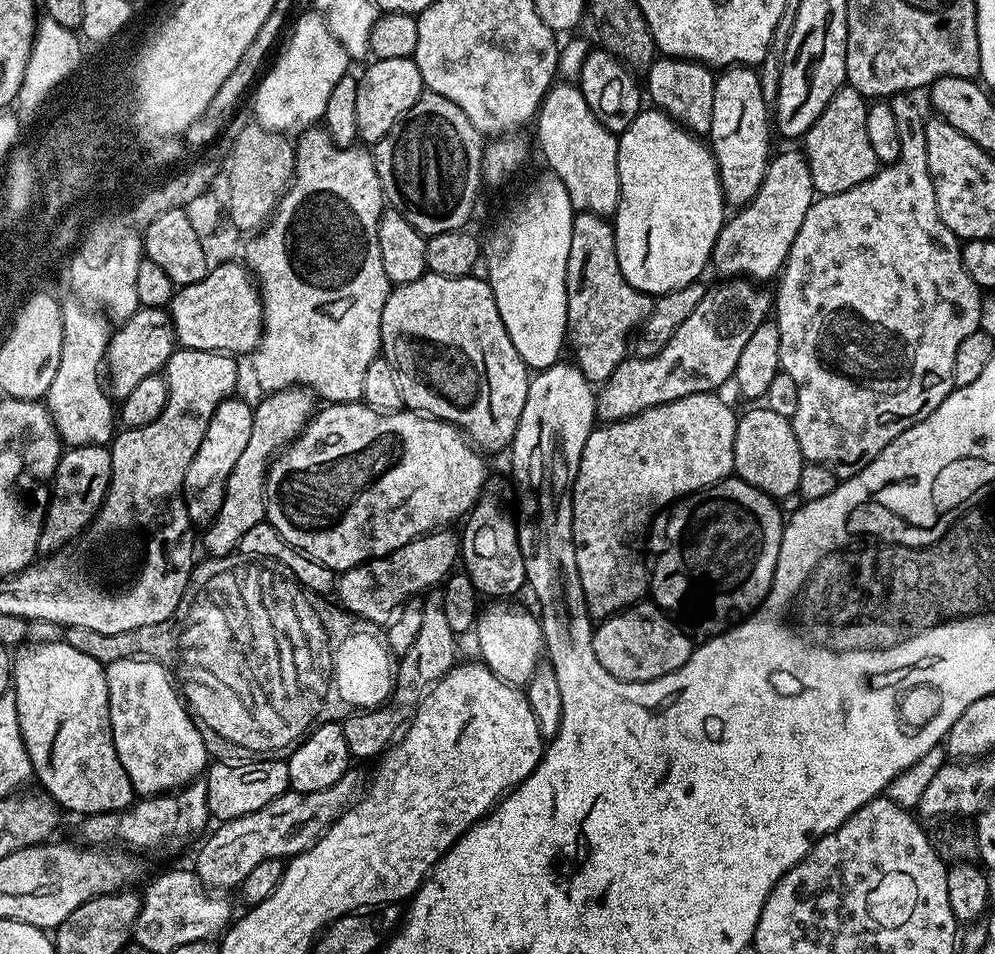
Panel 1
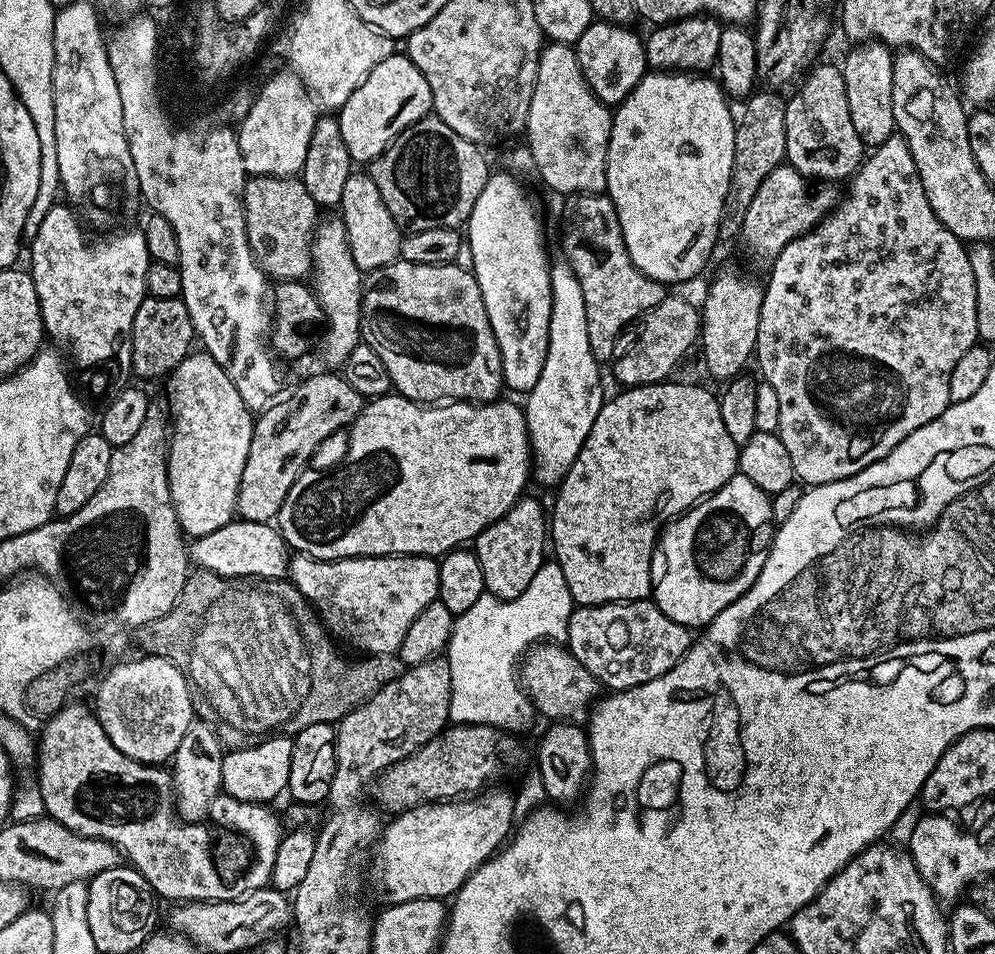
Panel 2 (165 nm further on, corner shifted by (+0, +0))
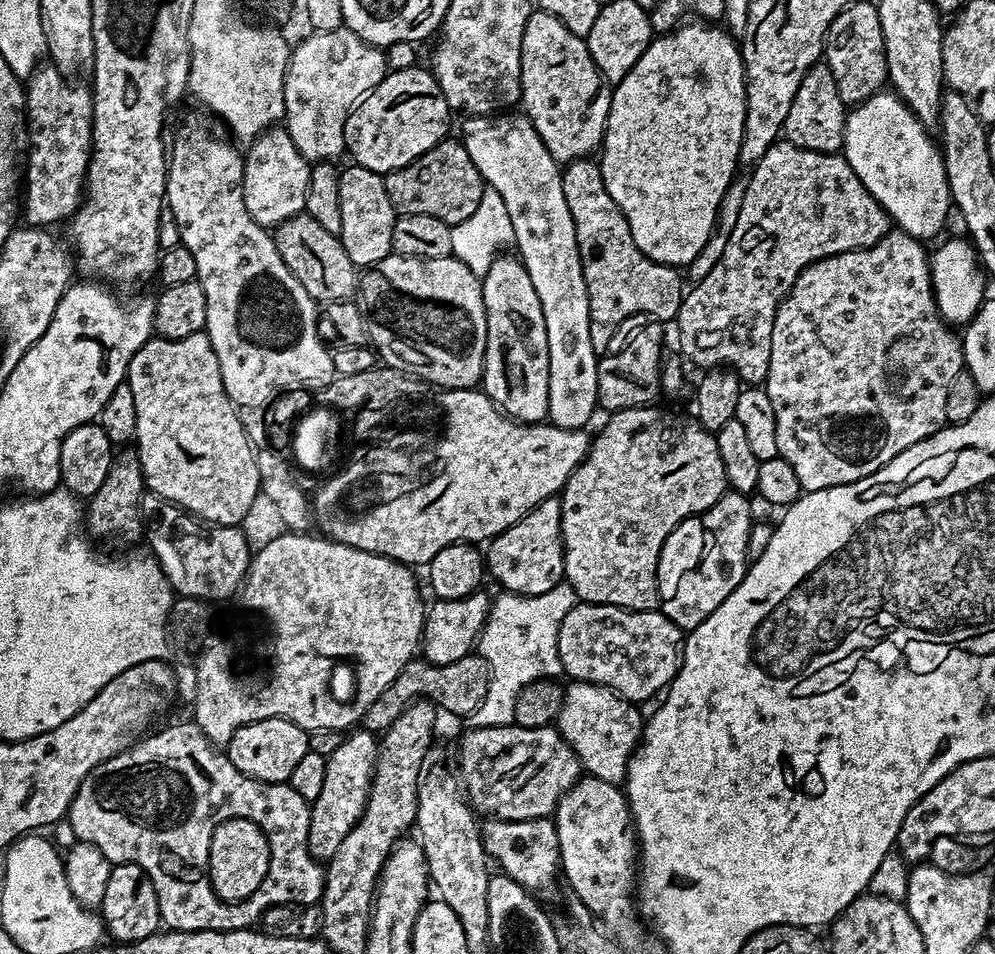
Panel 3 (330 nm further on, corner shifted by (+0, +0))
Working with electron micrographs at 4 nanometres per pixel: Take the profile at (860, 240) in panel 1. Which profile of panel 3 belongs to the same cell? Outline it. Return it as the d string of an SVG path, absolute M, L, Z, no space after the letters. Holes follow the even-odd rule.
M889 230L874 246L827 256L806 266L806 270L798 274L792 289L778 306L774 318L774 334L770 338L770 366L762 387L774 406L774 423L778 425L778 456L790 462L804 492L858 482L886 466L886 462L902 454L902 450L930 438L948 424L946 394L950 394L950 382L954 382L956 375L964 368L964 346L961 337L951 332L953 329L937 308L930 252L924 248L927 247L910 234Z

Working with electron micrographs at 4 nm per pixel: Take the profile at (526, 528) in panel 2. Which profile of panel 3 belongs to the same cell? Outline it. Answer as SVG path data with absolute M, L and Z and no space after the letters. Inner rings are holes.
M559 495L538 502L514 526L493 536L486 548L486 572L501 584L505 593L520 596L544 594L564 580L562 506ZM489 547L489 548L488 548ZM488 548L488 552L487 552Z

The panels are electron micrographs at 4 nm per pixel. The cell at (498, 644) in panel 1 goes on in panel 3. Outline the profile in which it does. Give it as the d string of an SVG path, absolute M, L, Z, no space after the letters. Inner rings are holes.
M572 680L569 685L564 688L564 701L554 721L560 737L574 750L581 769L587 775L602 778L602 782L623 785L628 775L630 758L640 743L645 717L640 717L636 709L639 707L633 701L604 684Z

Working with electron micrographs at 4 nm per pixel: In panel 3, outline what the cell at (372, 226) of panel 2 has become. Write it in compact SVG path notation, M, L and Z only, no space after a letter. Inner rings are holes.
M353 163L351 167L345 167L340 173L338 202L342 202L342 230L338 235L350 262L357 269L367 270L382 262L382 258L393 255L392 235L398 213L390 202L390 194L386 194L381 173L366 170L358 163Z

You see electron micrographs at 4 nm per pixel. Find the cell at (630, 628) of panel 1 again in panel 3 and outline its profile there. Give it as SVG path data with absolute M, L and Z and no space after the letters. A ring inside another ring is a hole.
M577 602L562 619L558 630L558 654L565 677L604 684L628 700L641 702L650 699L655 692L663 693L676 677L682 659L682 629L670 622L670 618L666 618L660 610L631 612L628 608L609 604Z

